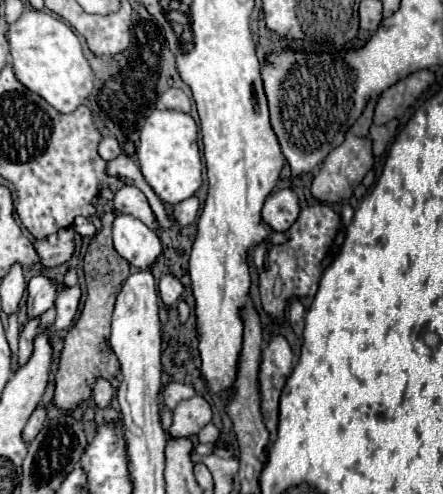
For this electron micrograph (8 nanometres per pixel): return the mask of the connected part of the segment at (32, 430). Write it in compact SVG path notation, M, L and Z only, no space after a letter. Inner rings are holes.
M39 405L39 407L33 411L33 415L29 417L29 421L27 421L25 429L23 429L23 435L25 435L25 441L27 441L27 443L41 431L45 419L47 419L47 409L45 409L43 405Z

